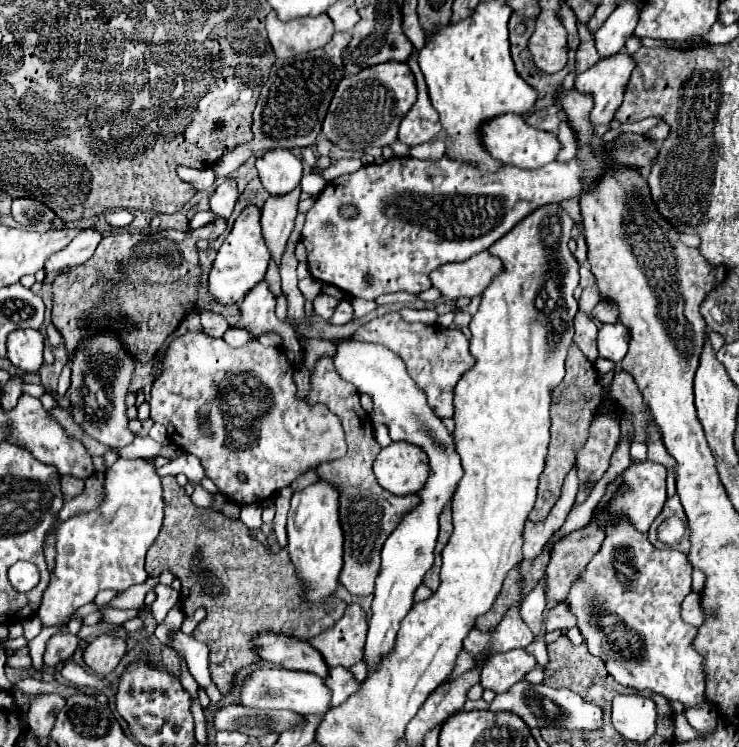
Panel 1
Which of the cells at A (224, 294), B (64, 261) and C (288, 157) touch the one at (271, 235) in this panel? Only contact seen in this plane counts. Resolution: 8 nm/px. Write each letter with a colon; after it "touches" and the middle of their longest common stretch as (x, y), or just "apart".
A: touches (262, 233)
B: apart
C: touches (284, 194)

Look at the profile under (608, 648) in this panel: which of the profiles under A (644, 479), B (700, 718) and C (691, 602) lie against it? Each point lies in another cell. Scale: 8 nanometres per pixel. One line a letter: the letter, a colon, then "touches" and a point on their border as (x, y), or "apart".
A: touches (631, 522)
B: touches (696, 705)
C: touches (681, 616)

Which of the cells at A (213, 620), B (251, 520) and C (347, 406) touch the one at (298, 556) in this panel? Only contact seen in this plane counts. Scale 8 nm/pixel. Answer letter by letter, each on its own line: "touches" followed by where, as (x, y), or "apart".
A: touches (294, 567)
B: apart
C: touches (340, 525)

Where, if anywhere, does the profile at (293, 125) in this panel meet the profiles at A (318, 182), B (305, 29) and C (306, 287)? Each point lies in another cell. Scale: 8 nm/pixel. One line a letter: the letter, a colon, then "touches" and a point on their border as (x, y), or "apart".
A: apart
B: touches (307, 51)
C: apart

